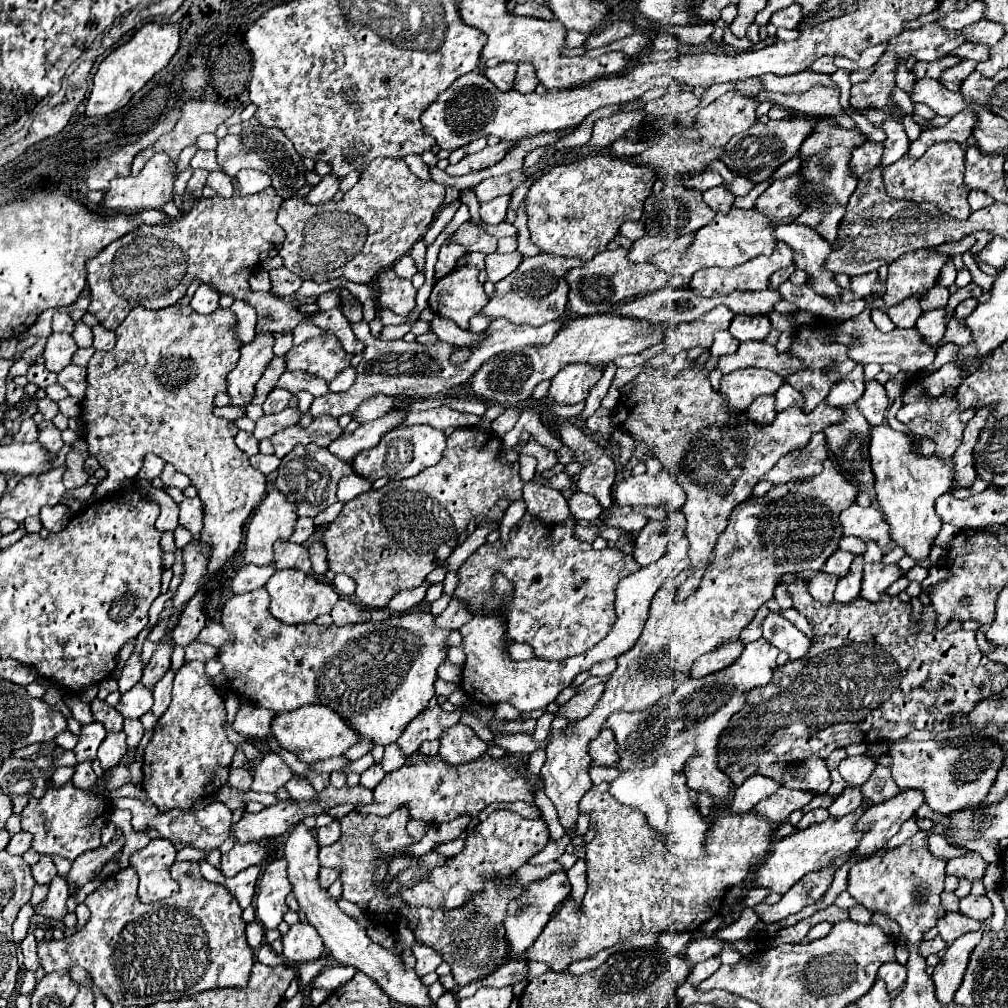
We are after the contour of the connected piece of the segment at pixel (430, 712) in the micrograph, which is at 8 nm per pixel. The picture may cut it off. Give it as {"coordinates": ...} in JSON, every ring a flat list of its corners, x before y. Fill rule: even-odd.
{"coordinates":[[439,705,435,707,427,707,425,711,421,711,405,729,405,733,399,737,397,745,407,753,415,753,419,751,423,741,433,741,439,739,443,735,445,729,453,727,455,723,459,723,459,713,445,713]]}

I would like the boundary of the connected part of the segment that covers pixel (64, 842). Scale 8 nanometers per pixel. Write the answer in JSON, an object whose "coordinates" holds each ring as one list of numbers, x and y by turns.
{"coordinates":[[65,783,59,789,47,789,43,799,31,799,31,803,21,813,21,829,33,835,33,849,41,855,59,855,75,861,81,853,97,849,101,845,101,829,109,821,111,805,97,799,89,791]]}

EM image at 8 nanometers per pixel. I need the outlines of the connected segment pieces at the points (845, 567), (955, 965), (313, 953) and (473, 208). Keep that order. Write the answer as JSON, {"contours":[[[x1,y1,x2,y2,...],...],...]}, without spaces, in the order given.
{"contours":[[[839,549,839,551,835,551,833,557,829,557,829,561,825,563,823,571,825,571,825,573,833,573,833,575,837,575,837,577,845,577,845,575,849,573,849,569,851,569,853,559,855,559,855,555]],[[981,923,981,931,961,935,961,939,953,941,947,947,945,957,935,967,933,983,935,983,935,995,937,995,941,1005,949,1005,953,1001,953,995,963,981,963,973,967,969,969,955,975,949,975,945,981,941,983,931,985,931,985,923]],[[295,923,289,927,289,933,281,937,283,941,283,955,289,963,305,963,315,961,323,953,323,943,317,931,309,923]],[[463,189,463,191,461,191,461,203,465,203,465,205,469,207,469,211,471,211,471,219,479,221,479,215,477,215,479,201,477,201,477,197,475,197,475,193,473,193,471,189]]]}

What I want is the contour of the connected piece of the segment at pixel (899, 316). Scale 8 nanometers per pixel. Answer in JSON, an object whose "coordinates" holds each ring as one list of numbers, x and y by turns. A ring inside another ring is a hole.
{"coordinates":[[914,295,905,299,893,307,887,307,882,298,876,299,871,304,871,309,879,308,884,310,897,328,912,328,923,313,920,307,920,297]]}

